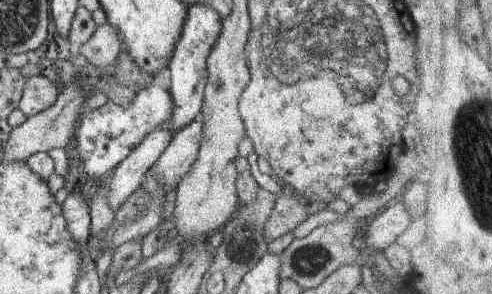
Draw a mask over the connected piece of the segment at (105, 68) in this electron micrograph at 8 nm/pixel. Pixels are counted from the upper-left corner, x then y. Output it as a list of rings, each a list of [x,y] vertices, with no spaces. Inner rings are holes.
[[[106,21],[97,25],[94,35],[81,45],[79,53],[86,57],[86,61],[98,67],[103,78],[114,74],[116,58],[124,49],[124,43],[117,27]]]

